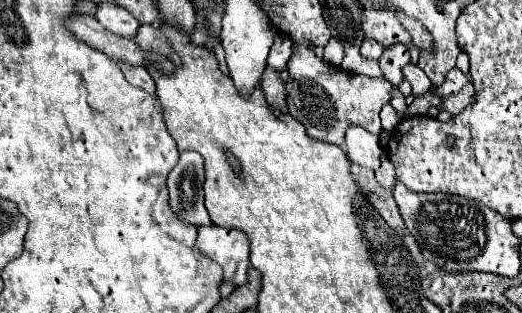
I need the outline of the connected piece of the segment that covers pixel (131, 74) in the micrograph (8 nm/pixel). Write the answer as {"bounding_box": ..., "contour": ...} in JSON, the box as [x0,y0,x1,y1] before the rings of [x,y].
{"bounding_box":[116,61,156,95],"contour":[[[116,61],[116,63],[120,65],[120,69],[122,69],[122,73],[124,73],[124,77],[126,77],[126,81],[128,81],[130,85],[140,87],[140,89],[144,89],[146,93],[154,95],[156,85],[154,85],[154,79],[150,77],[150,73],[148,73],[146,67],[132,67],[132,65],[124,65],[124,63],[120,63],[120,61]]]}

